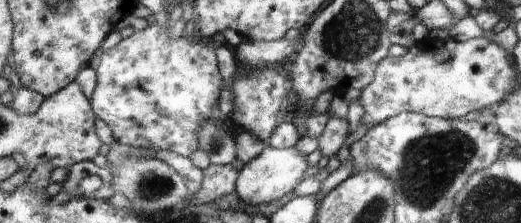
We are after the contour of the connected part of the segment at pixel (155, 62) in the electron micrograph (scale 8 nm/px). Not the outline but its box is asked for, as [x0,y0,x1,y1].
[90,22,222,157]

